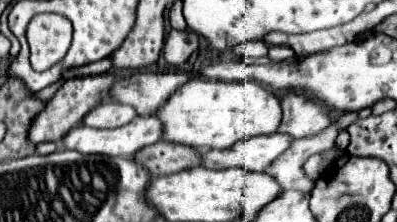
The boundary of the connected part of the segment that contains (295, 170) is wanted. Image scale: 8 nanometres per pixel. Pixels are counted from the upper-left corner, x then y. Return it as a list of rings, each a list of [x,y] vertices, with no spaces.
[[[341,112],[341,116],[329,128],[321,130],[317,136],[293,140],[293,146],[283,154],[283,158],[273,162],[273,166],[269,166],[269,170],[265,170],[265,172],[269,176],[273,176],[281,184],[283,190],[295,188],[295,190],[311,192],[313,184],[305,182],[301,166],[305,164],[305,160],[311,154],[321,154],[325,150],[333,148],[337,134],[341,130],[345,130],[347,126],[351,126],[353,122],[357,122],[357,112]]]

